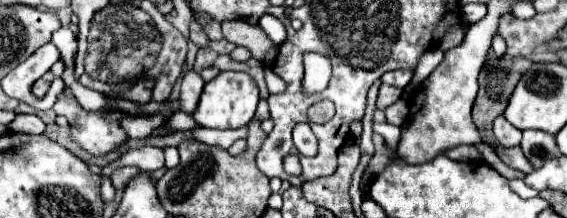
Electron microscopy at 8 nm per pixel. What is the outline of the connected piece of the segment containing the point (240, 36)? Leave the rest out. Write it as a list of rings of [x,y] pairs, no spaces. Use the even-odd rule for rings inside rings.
[[[243,20],[224,21],[222,32],[226,40],[230,40],[236,46],[248,48],[252,52],[252,56],[260,62],[266,60],[266,54],[272,48],[272,42],[268,42],[268,36],[264,34],[264,30],[258,24],[254,26]]]

